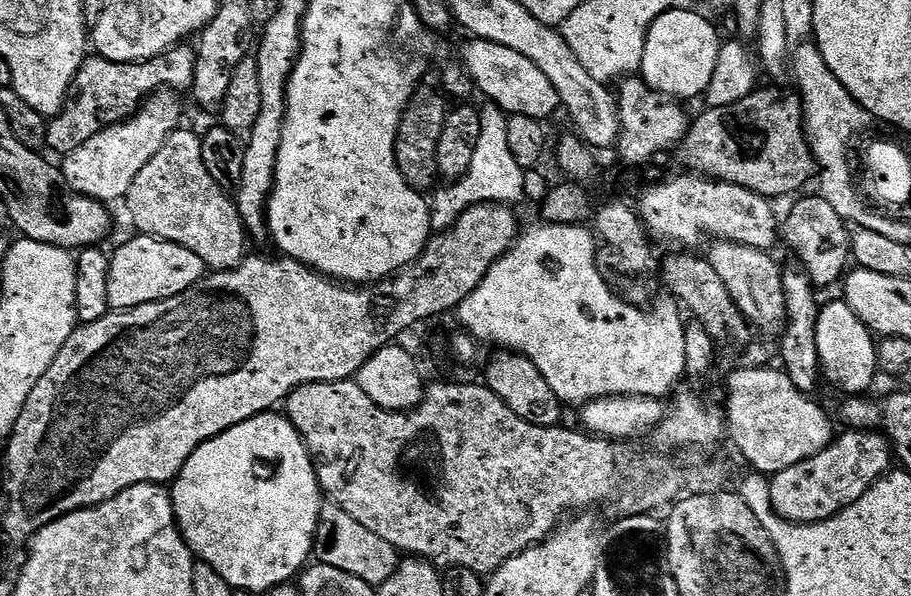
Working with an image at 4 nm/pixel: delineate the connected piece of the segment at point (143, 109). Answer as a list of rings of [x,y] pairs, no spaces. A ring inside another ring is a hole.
[[[175,91],[155,92],[144,100],[134,116],[94,134],[85,145],[65,155],[62,171],[68,187],[89,196],[91,200],[123,201],[130,186],[134,186],[134,178],[138,178],[142,166],[146,166],[146,162],[162,150],[166,138],[181,127],[179,98]]]

